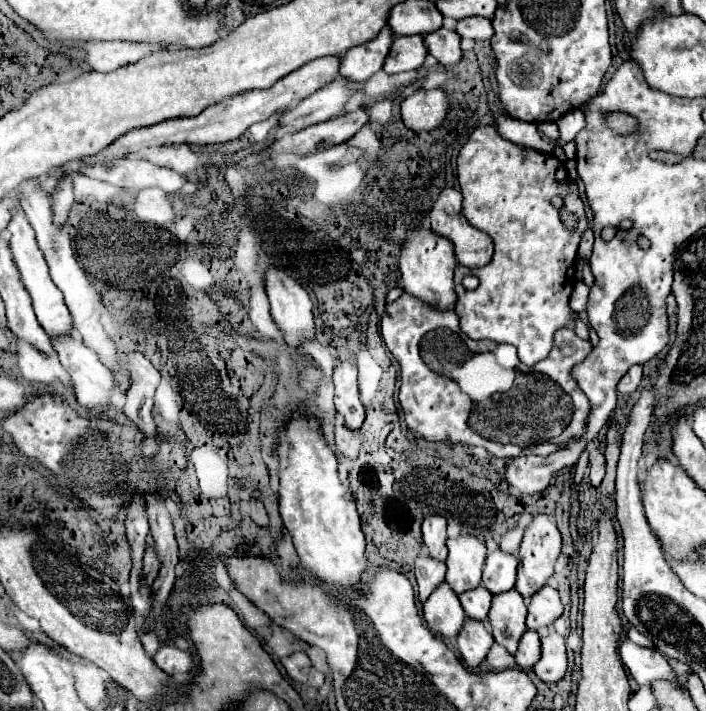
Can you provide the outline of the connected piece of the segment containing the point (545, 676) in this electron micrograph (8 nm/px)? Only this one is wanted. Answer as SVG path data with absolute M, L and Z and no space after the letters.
M546 628L540 636L542 642L542 656L534 664L534 672L542 682L558 682L564 678L568 662L566 662L566 648L564 638L554 630Z

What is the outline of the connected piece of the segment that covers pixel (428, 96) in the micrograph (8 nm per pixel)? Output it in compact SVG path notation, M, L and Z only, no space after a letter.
M418 90L402 100L402 122L414 132L434 130L448 110L444 90Z

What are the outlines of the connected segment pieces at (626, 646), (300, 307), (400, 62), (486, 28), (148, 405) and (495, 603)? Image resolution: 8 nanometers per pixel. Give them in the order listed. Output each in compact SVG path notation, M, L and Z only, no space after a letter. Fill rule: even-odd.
M630 638L620 644L620 658L640 686L650 686L654 680L660 678L678 680L666 658L658 650L638 646Z
M268 268L266 270L266 294L272 306L272 318L274 322L280 326L282 334L284 334L284 342L290 348L302 350L302 344L314 336L314 320L312 320L312 302L308 292L302 288L302 284L288 276L282 268Z
M422 36L394 38L382 70L386 74L400 74L406 70L416 70L422 66L426 54L428 52L426 52L426 46L422 42Z
M470 16L470 18L458 20L456 32L462 38L472 38L472 40L488 40L494 34L492 22L488 18L480 18L480 16Z
M128 352L126 366L130 372L130 388L126 392L124 412L148 434L148 438L142 442L142 454L146 458L152 458L158 452L158 444L154 442L156 424L152 420L150 410L154 404L154 390L160 382L160 372L140 352Z
M508 590L492 598L488 622L492 626L494 640L502 644L510 654L516 652L518 640L526 630L526 602L518 590Z

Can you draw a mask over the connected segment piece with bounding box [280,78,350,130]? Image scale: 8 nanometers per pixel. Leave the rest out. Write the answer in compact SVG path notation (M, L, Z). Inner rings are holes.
M338 78L326 84L326 88L320 88L318 92L304 98L300 104L280 116L280 126L292 126L294 130L302 130L306 126L326 122L348 102L350 90L346 88L346 82L348 80Z

